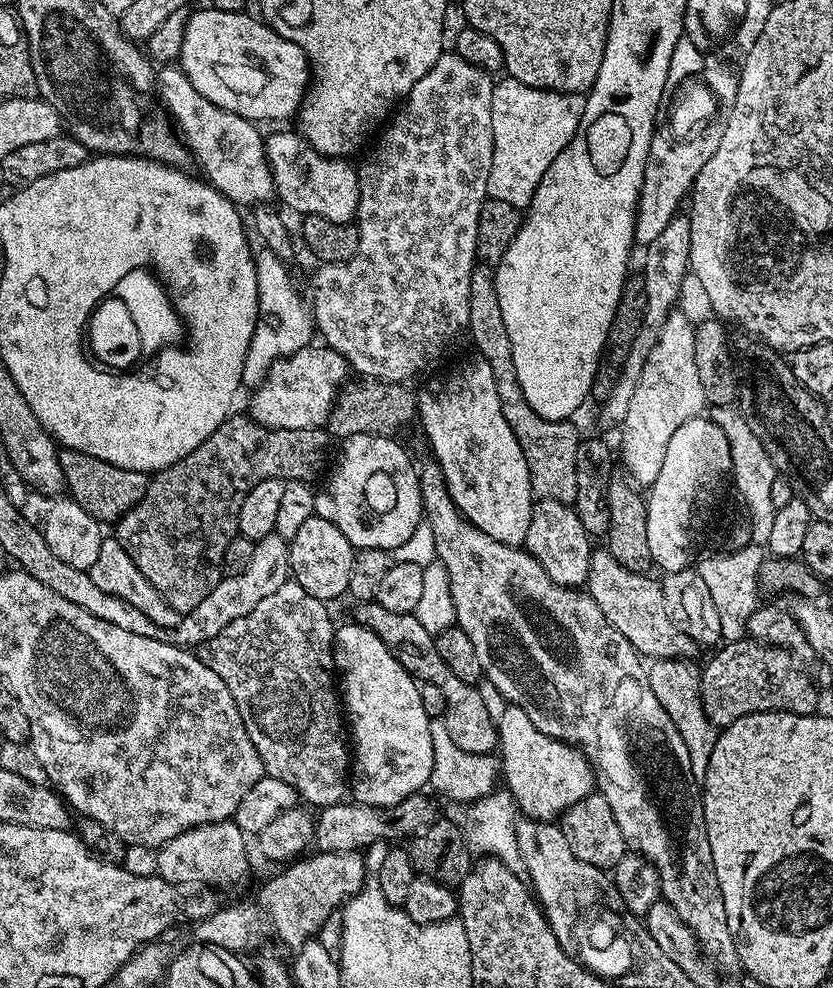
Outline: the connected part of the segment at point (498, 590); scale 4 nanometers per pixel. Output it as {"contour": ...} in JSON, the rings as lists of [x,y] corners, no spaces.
{"contour":[[[435,467],[433,469],[428,468],[425,472],[423,469],[422,495],[424,498],[423,515],[426,517],[426,522],[430,528],[434,530],[436,560],[444,565],[444,569],[450,578],[450,592],[454,598],[456,624],[468,635],[470,642],[474,642],[474,651],[478,654],[481,673],[483,673],[487,680],[494,682],[494,686],[498,686],[498,690],[504,695],[504,699],[509,705],[524,708],[530,718],[530,722],[534,722],[534,726],[538,726],[538,730],[542,730],[542,734],[552,736],[556,740],[565,740],[568,744],[580,748],[584,755],[588,757],[599,783],[601,785],[604,783],[602,795],[610,802],[610,810],[614,810],[614,818],[618,822],[618,830],[622,830],[622,834],[629,845],[639,852],[640,855],[647,856],[652,861],[652,865],[658,870],[661,897],[667,900],[670,906],[678,912],[678,916],[680,916],[682,921],[693,930],[697,942],[700,944],[700,949],[708,960],[724,970],[735,965],[737,967],[741,963],[740,956],[736,952],[736,940],[733,938],[732,931],[728,925],[722,890],[718,886],[718,874],[714,870],[714,858],[710,850],[710,838],[708,837],[706,818],[704,817],[702,788],[698,783],[697,773],[692,771],[692,749],[686,746],[686,742],[682,738],[675,720],[672,719],[670,713],[662,706],[658,694],[654,694],[649,669],[646,667],[640,653],[637,652],[636,648],[626,638],[626,634],[619,632],[608,621],[606,614],[602,614],[598,602],[592,600],[587,591],[567,588],[565,584],[554,582],[554,578],[546,572],[542,562],[532,555],[527,547],[503,544],[481,530],[478,525],[472,523],[457,508],[456,502],[452,498],[452,493],[448,491],[448,482],[445,480],[442,471],[437,470]]]}

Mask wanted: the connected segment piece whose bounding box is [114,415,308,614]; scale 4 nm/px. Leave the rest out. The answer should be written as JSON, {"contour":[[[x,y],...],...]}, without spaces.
{"contour":[[[247,415],[225,420],[198,450],[155,473],[144,501],[114,525],[115,539],[181,614],[193,612],[222,579],[226,546],[238,534],[242,498],[258,482],[283,477],[308,458],[300,454],[301,433],[261,426]]]}

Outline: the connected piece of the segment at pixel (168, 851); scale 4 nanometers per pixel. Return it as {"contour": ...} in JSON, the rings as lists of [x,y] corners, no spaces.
{"contour":[[[233,819],[217,824],[203,824],[186,830],[179,838],[164,844],[156,853],[155,871],[164,880],[193,880],[197,886],[228,884],[240,880],[248,872],[248,841]]]}

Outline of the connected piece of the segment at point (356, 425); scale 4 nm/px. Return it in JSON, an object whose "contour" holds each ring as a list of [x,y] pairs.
{"contour":[[[375,378],[365,379],[364,384],[349,383],[336,397],[332,413],[328,415],[327,431],[333,437],[347,438],[354,434],[400,434],[408,423],[417,419],[417,393],[400,382],[385,382]]]}

